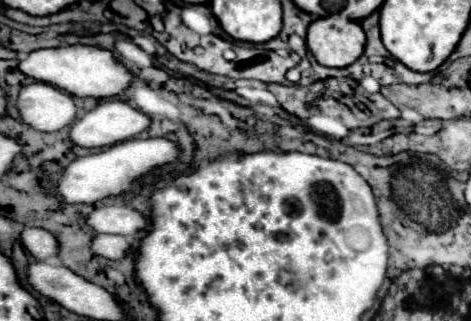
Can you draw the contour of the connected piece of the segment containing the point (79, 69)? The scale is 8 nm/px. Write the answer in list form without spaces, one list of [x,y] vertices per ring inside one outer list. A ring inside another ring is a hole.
[[[64,46],[64,48],[36,50],[18,62],[18,70],[24,76],[34,78],[38,82],[54,84],[56,88],[72,96],[94,96],[94,98],[112,98],[124,92],[132,80],[130,72],[114,60],[112,52],[92,46]]]

